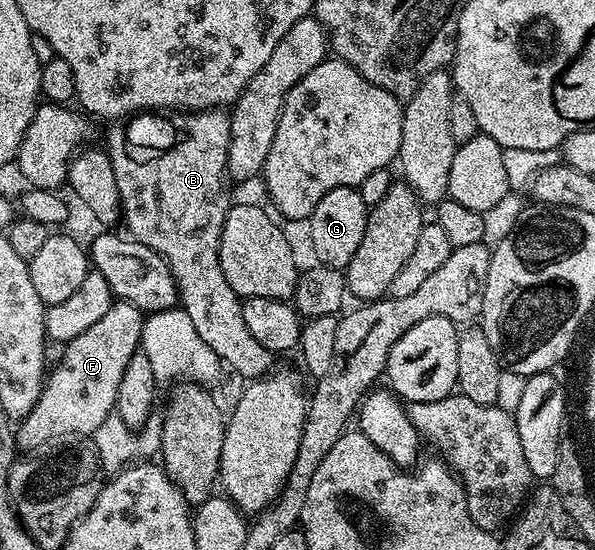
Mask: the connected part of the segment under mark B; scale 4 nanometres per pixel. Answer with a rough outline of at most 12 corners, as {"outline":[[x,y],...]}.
{"outline":[[229,113],[136,114],[109,134],[127,235],[251,382],[274,354],[220,265]]}

